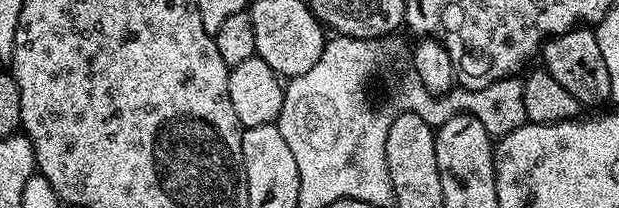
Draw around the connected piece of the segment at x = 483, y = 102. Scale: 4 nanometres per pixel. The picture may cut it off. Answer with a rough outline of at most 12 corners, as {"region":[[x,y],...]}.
{"region":[[523,81],[421,89],[417,116],[433,128],[469,113],[501,138],[527,121]]}

